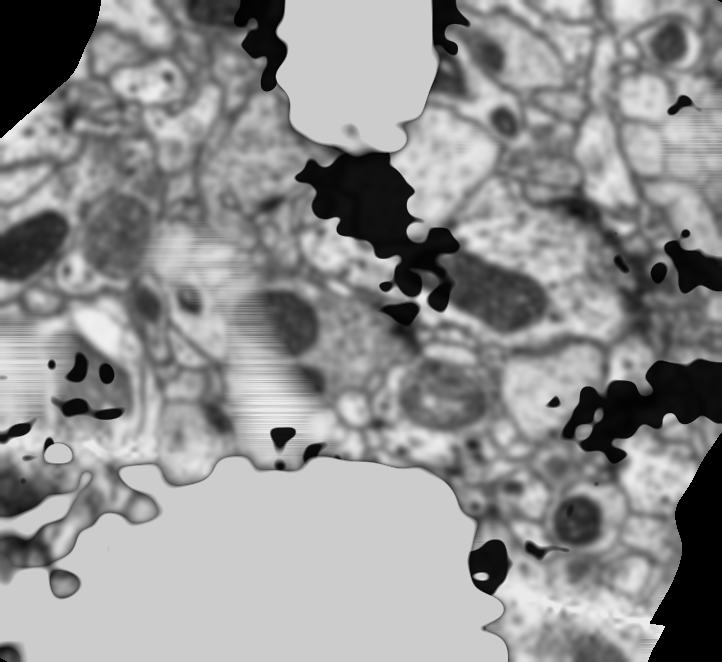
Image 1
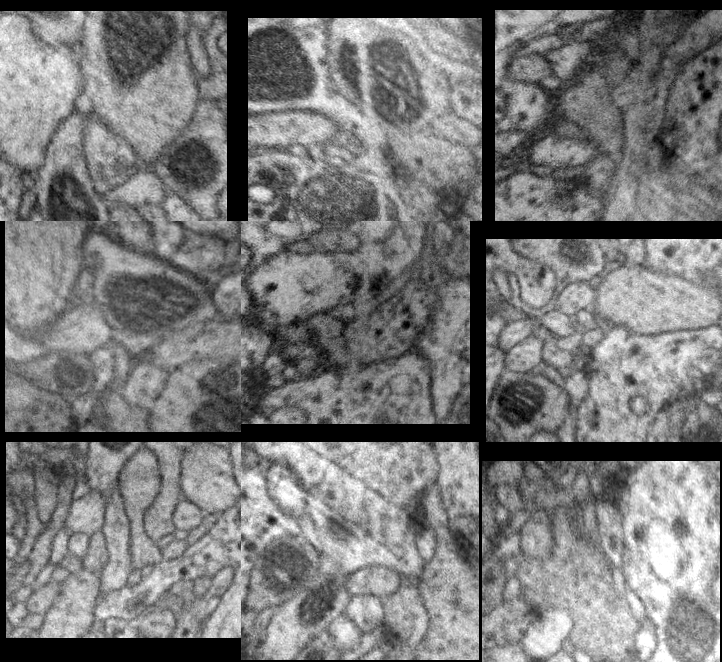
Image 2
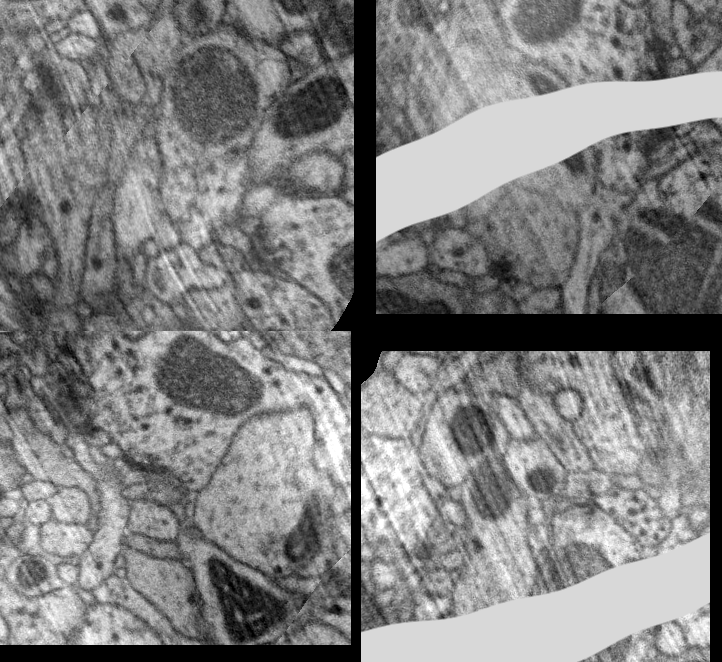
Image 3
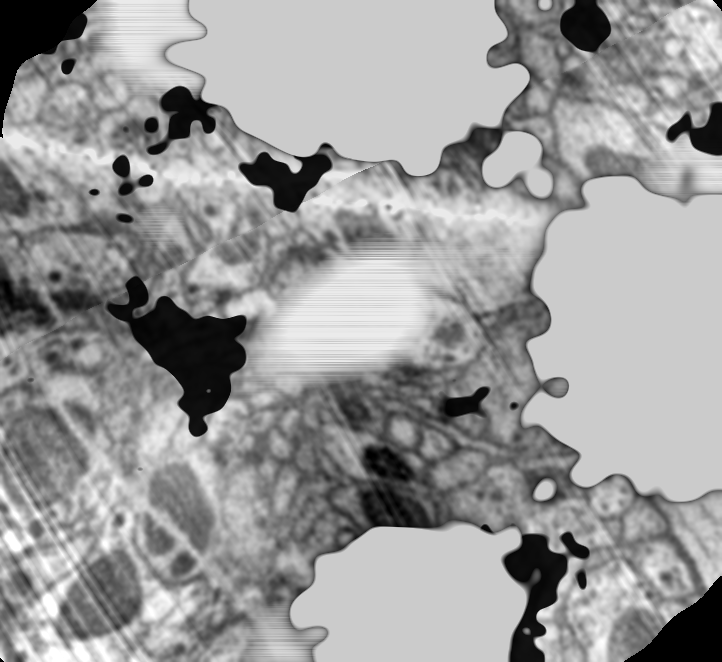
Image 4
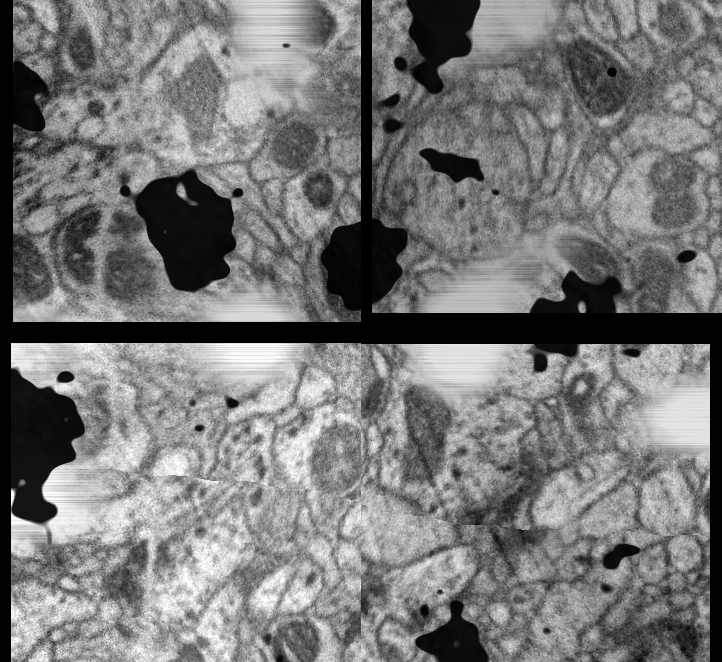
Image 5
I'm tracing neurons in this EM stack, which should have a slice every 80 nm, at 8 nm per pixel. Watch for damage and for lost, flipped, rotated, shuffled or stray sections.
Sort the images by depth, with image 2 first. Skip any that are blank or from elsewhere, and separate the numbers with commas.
2, 4, 5, 1, 3

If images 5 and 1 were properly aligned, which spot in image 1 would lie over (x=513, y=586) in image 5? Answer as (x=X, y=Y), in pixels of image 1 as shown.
(x=673, y=300)

